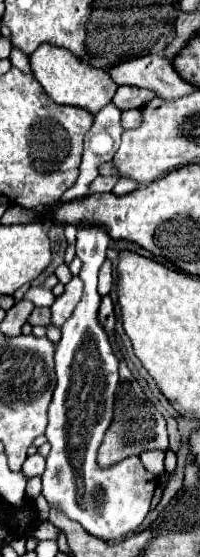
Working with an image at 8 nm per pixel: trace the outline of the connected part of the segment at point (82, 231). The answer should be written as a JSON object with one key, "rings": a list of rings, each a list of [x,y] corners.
{"rings":[[[77,227],[77,257],[83,261],[79,277],[85,283],[85,293],[69,321],[63,325],[63,337],[57,343],[55,351],[55,373],[57,373],[57,387],[53,391],[51,407],[49,407],[49,425],[47,425],[47,441],[51,445],[51,453],[47,457],[47,469],[41,475],[43,489],[41,495],[47,499],[51,507],[65,513],[69,519],[83,525],[83,529],[99,537],[103,541],[123,539],[125,535],[133,533],[145,515],[149,513],[153,491],[157,487],[157,481],[153,481],[153,475],[147,473],[143,463],[137,455],[125,457],[123,461],[111,465],[109,469],[101,469],[97,465],[97,449],[105,437],[105,431],[109,429],[113,421],[113,407],[115,407],[115,389],[119,383],[119,359],[113,355],[111,343],[107,333],[97,321],[97,309],[99,309],[99,293],[97,293],[97,273],[105,261],[105,253],[109,247],[109,235],[99,227]]]}

